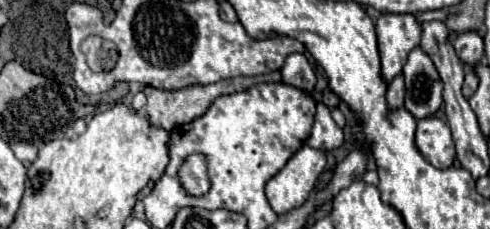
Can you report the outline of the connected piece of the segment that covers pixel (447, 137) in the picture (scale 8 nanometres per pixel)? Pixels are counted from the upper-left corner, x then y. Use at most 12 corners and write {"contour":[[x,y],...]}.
{"contour":[[437,117],[419,119],[415,143],[437,169],[455,159],[451,129]]}

